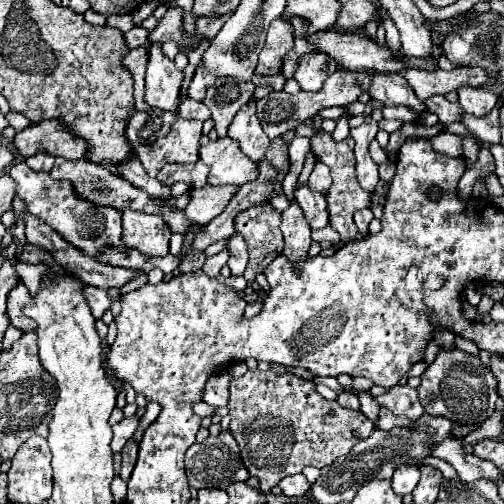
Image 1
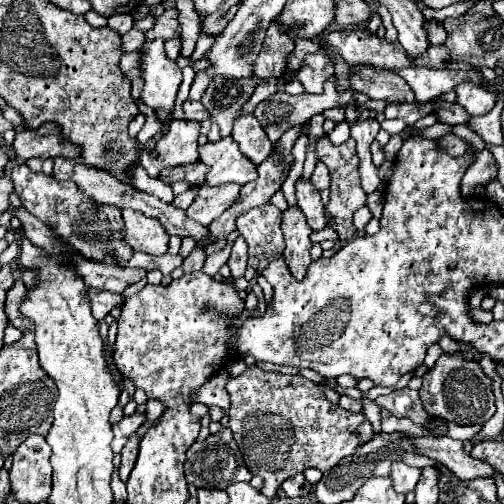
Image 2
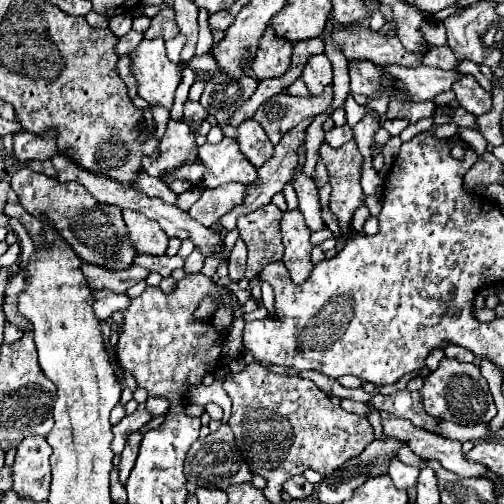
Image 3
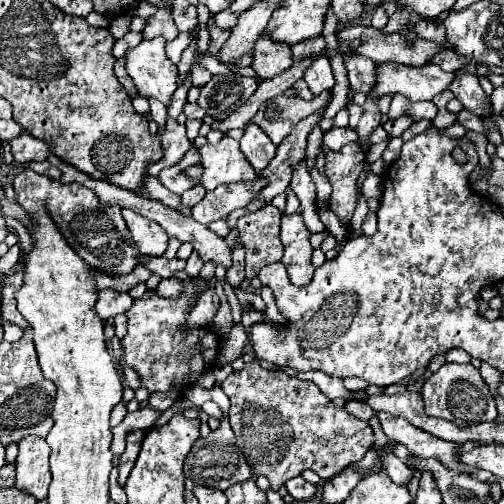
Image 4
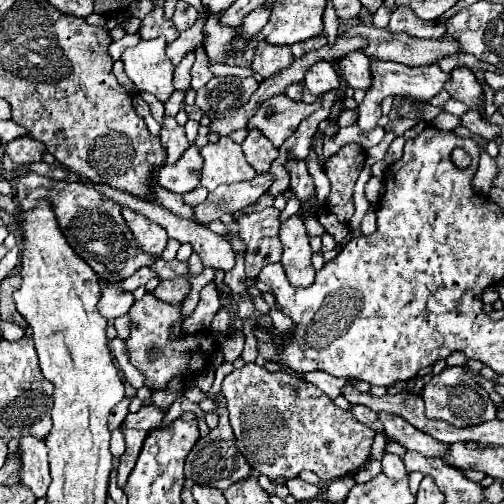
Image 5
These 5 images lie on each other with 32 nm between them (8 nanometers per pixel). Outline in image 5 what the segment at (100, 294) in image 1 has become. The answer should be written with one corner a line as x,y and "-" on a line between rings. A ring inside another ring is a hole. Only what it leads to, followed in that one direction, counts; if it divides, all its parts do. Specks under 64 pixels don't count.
108,286
102,290
102,300
100,300
100,312
102,316
114,320
118,316
128,314
128,310
134,304
132,292
126,292
120,286

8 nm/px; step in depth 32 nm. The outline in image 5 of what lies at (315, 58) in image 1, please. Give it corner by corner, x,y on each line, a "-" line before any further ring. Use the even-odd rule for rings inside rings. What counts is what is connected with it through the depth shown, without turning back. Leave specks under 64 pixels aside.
320,62
320,64
314,64
314,66
306,72
304,86
306,86
314,96
320,96
320,94
324,94
324,92
336,90
336,88
340,86
340,78
338,78
336,70
332,68
332,64

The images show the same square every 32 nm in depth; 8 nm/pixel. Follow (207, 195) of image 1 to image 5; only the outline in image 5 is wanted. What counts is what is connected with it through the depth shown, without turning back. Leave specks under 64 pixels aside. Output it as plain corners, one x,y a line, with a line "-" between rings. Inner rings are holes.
264,174
248,182
236,182
230,186
216,188
208,194
208,198
202,204
194,208
198,222
210,224
212,220
218,220
222,214
230,214
246,208
250,202
258,202
258,198
270,190
272,182
274,178
270,174

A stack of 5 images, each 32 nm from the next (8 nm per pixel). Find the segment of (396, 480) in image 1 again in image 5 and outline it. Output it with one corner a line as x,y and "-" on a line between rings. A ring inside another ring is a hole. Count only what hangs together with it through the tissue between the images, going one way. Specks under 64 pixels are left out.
384,454
382,456
382,472
392,480
402,480
404,476
408,476
402,458
396,454

